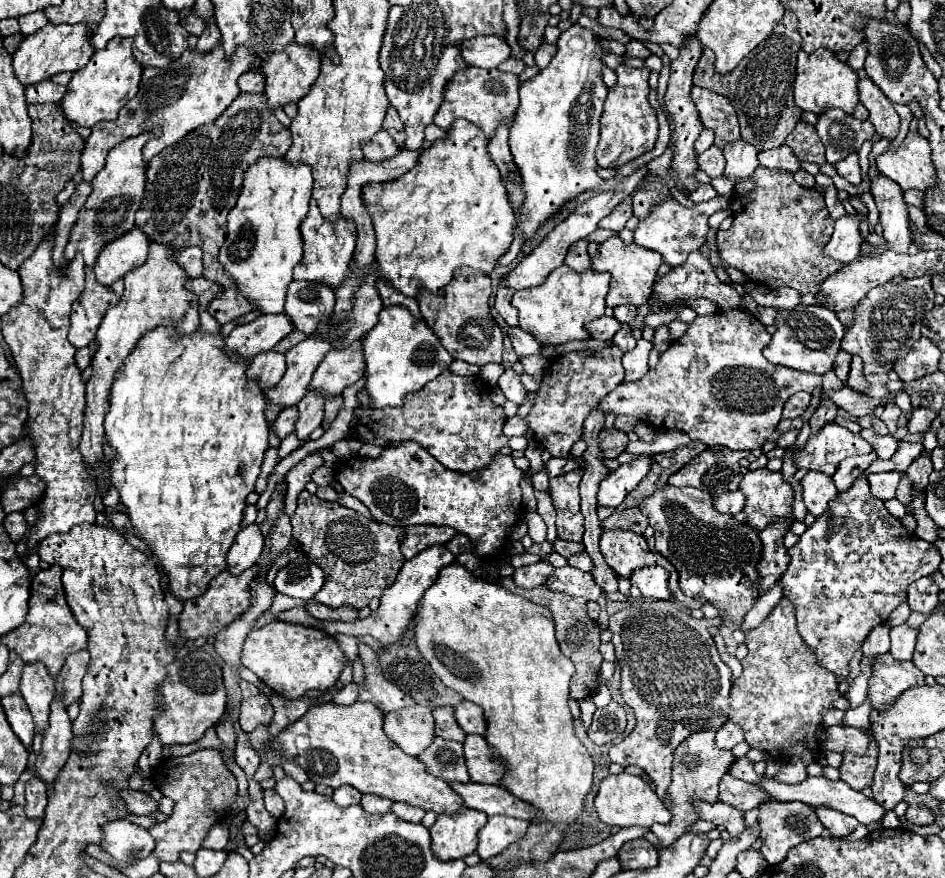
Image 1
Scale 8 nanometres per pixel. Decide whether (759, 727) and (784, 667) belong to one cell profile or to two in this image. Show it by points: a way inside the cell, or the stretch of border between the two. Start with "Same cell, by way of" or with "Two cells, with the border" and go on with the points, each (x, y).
Same cell, by way of (764, 720)

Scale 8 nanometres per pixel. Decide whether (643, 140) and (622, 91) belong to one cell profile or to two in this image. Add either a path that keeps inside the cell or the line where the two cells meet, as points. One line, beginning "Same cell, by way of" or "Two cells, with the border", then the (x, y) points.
Same cell, by way of (621, 119)

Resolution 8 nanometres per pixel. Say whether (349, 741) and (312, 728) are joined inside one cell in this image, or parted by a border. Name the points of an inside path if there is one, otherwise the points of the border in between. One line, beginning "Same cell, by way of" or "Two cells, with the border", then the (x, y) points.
Same cell, by way of (327, 736), (316, 731)

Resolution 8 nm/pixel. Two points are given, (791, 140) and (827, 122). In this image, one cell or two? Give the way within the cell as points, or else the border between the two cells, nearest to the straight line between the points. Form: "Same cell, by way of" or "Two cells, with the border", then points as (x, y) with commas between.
Two cells, with the border (815, 126), (818, 135), (820, 136), (820, 139), (822, 140), (822, 143), (825, 147), (825, 158), (827, 162)

